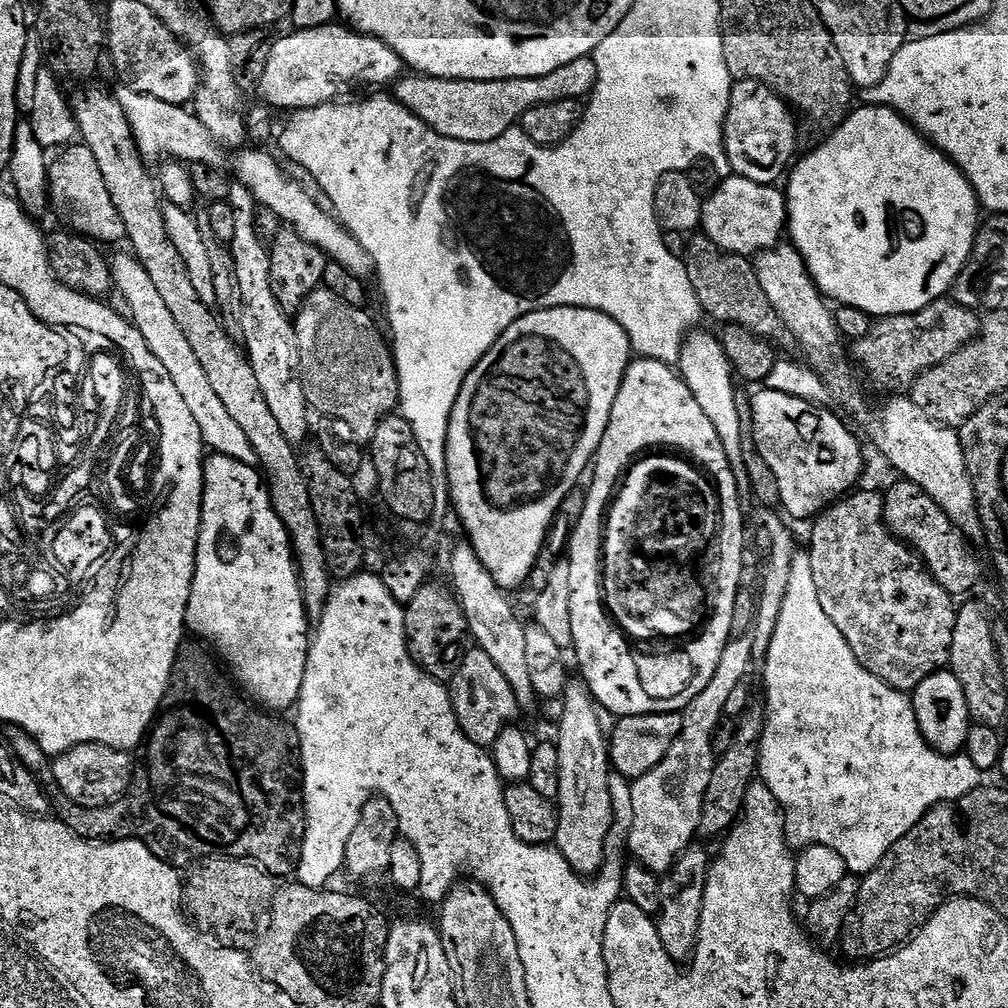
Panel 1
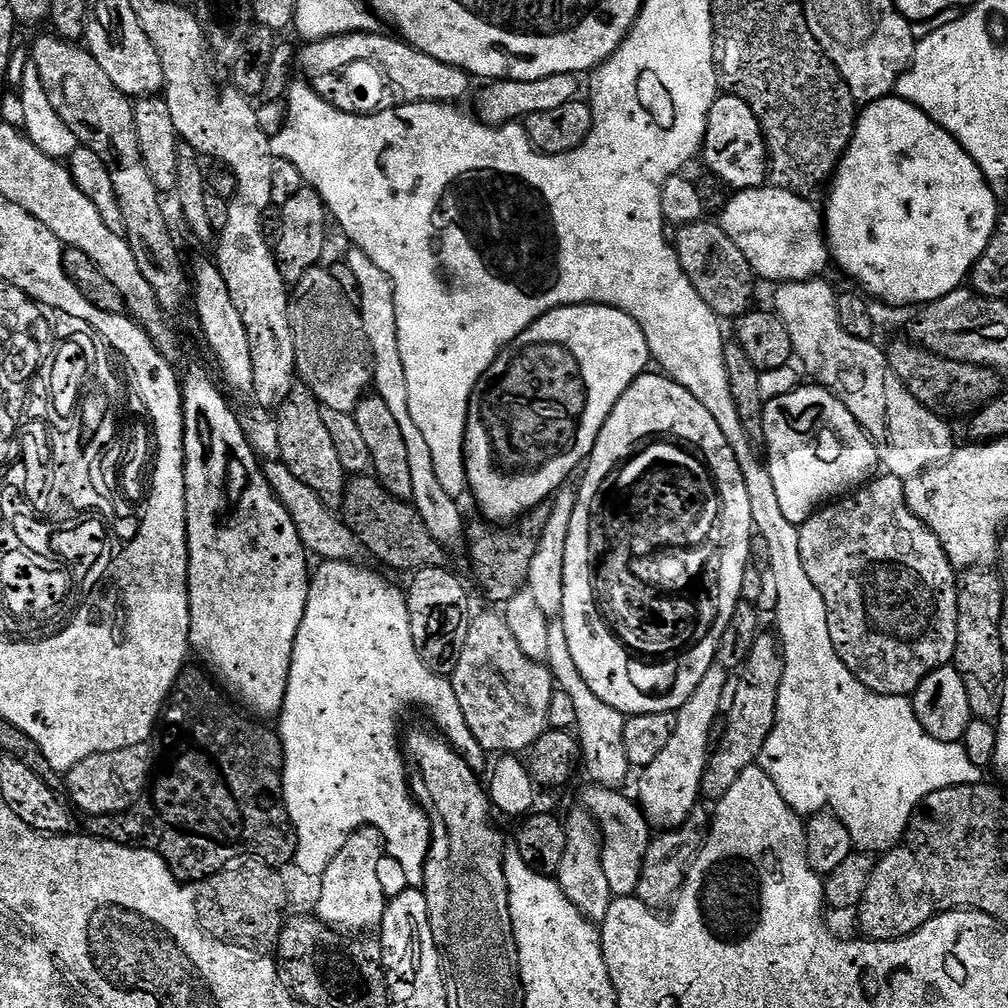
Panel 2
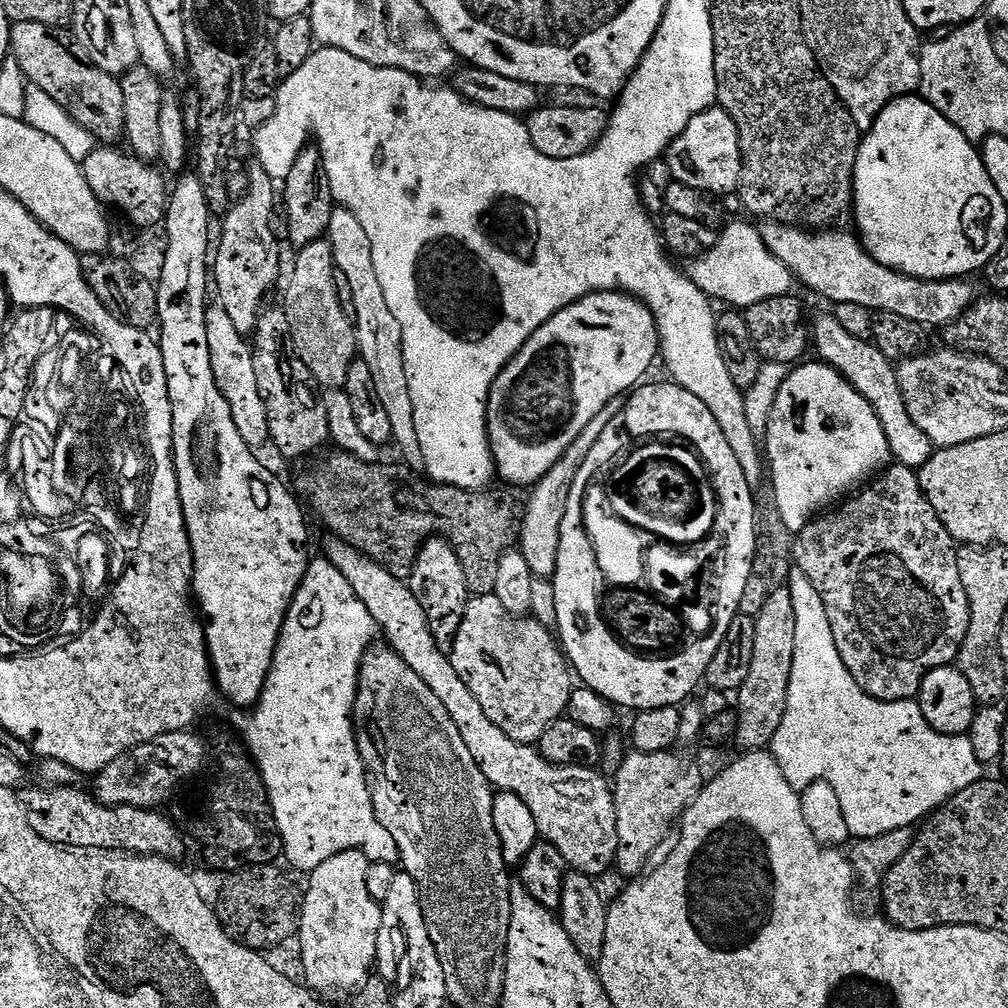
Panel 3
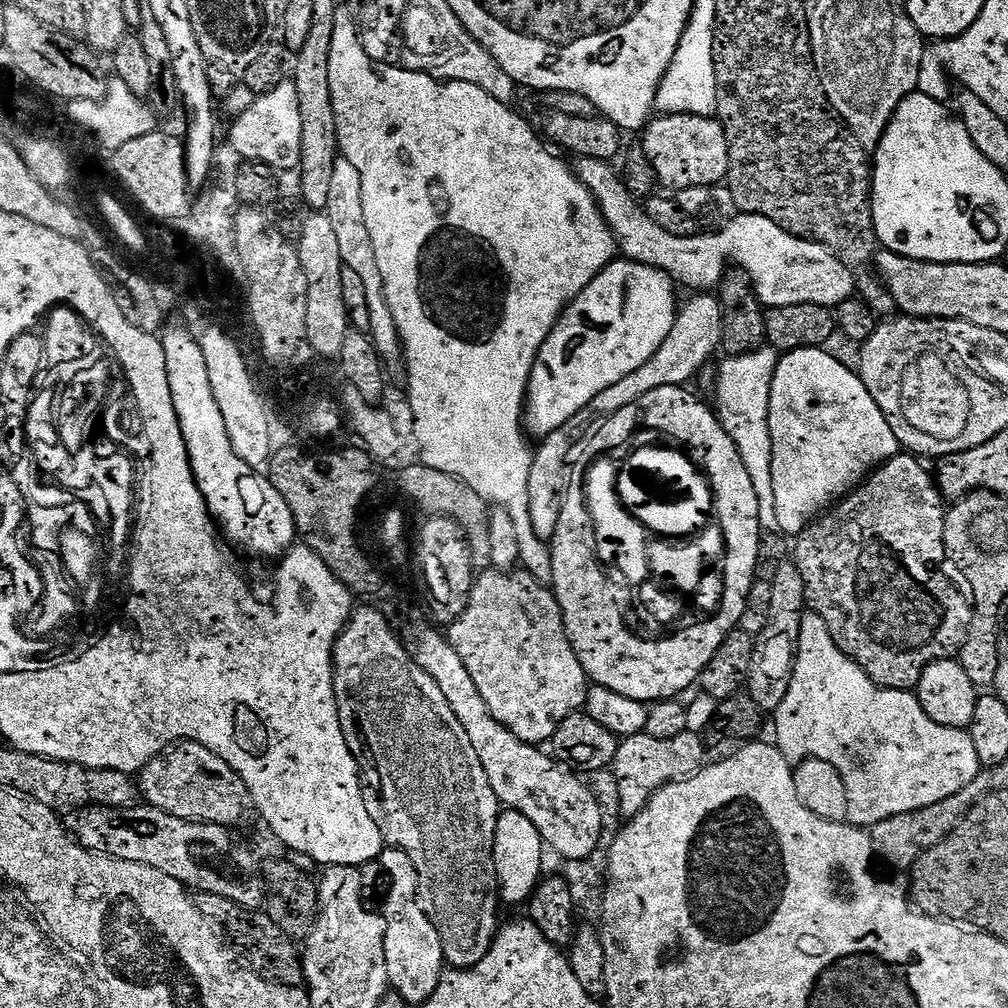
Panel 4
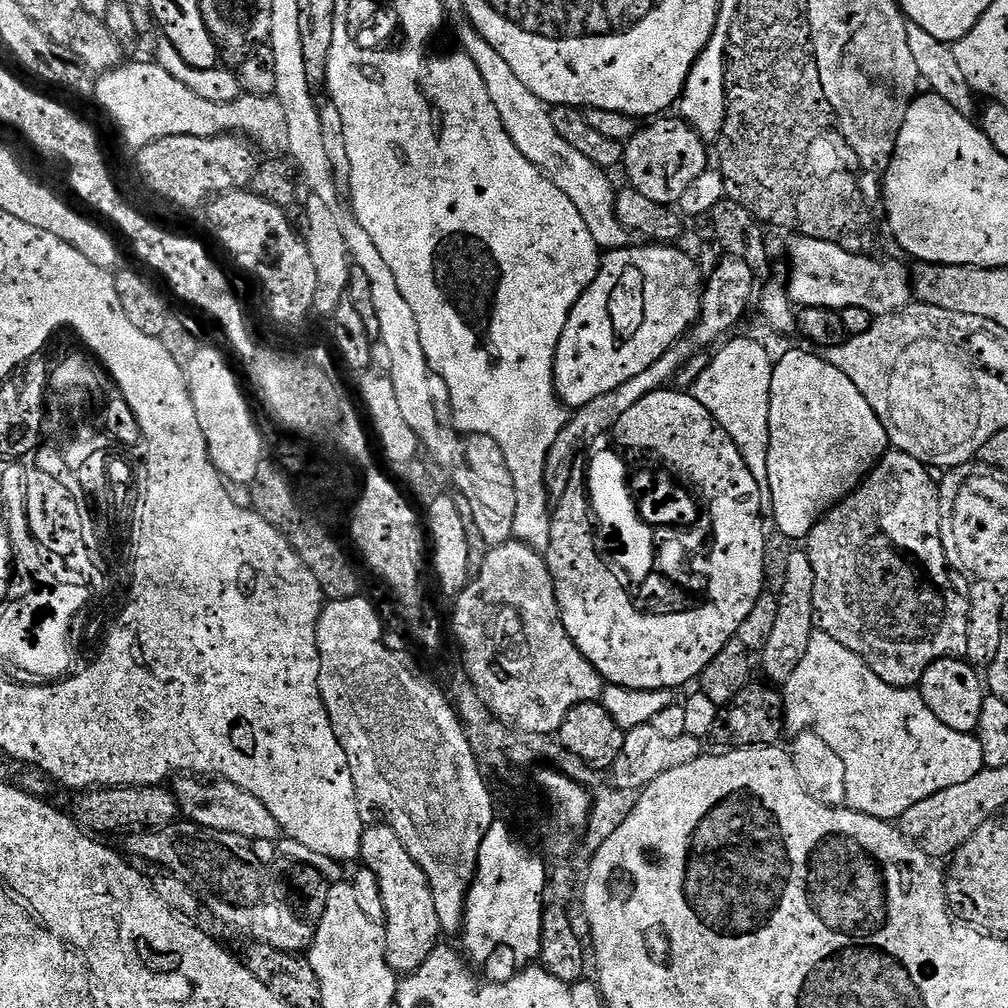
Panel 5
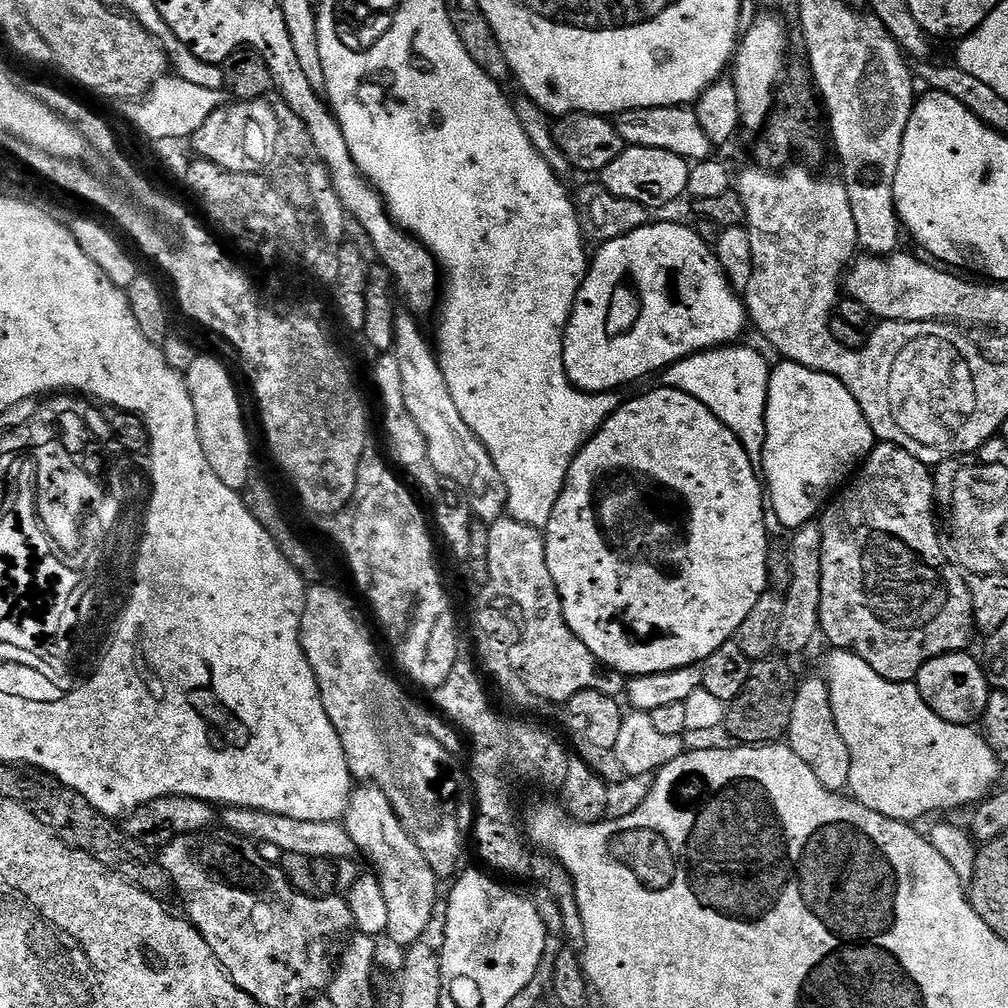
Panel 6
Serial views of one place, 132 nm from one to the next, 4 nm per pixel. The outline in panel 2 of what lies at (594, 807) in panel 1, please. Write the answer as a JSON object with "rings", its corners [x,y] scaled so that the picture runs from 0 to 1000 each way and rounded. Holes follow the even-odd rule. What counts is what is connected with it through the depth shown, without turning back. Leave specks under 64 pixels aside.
{"rings":[[[572,804],[563,812],[561,811],[560,823],[560,845],[550,871],[562,891],[573,900],[574,905],[579,910],[590,917],[598,916],[609,890],[601,872],[600,863],[597,861],[595,833],[590,814],[582,806]]]}

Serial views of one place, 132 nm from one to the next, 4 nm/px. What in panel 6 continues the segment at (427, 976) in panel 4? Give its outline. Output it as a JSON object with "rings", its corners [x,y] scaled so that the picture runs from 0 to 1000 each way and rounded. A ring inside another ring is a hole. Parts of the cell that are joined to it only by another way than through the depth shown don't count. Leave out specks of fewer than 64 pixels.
{"rings":[[[354,781],[339,816],[347,831],[351,831],[354,846],[369,856],[368,864],[377,872],[379,887],[383,890],[384,932],[400,938],[418,936],[422,932],[421,924],[433,905],[435,871],[419,843],[415,843],[399,819],[395,808],[387,800],[387,792],[383,792],[378,782]]]}

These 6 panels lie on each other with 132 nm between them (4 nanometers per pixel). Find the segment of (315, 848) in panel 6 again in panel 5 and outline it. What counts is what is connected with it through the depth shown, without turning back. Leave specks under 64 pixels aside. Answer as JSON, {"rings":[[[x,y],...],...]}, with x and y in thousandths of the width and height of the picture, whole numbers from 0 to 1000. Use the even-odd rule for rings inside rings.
{"rings":[[[183,768],[174,775],[174,778],[175,795],[179,801],[179,809],[184,814],[195,817],[197,821],[236,827],[251,835],[279,832],[280,823],[276,819],[276,812],[272,812],[272,808],[268,808],[268,804],[264,804],[264,800],[256,796],[252,788],[232,780],[232,776],[217,772],[199,772],[194,768]]]}

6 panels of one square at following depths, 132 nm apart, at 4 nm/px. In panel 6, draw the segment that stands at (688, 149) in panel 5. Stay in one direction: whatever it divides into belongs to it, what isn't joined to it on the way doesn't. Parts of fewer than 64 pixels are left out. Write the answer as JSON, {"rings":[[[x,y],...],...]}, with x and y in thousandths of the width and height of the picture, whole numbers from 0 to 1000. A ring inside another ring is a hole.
{"rings":[[[620,146],[619,151],[594,172],[593,179],[601,188],[605,188],[605,192],[625,196],[625,200],[651,208],[669,201],[675,193],[678,195],[682,191],[684,166],[684,160],[673,157],[673,153],[665,153],[665,149]]]}

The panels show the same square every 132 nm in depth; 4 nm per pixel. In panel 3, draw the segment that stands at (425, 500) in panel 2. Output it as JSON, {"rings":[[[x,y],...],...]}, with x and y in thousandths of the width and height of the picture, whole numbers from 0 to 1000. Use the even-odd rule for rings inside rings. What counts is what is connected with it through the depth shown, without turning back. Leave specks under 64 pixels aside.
{"rings":[[[333,204],[329,208],[323,237],[329,246],[334,267],[339,272],[343,272],[343,277],[347,279],[349,293],[347,310],[353,323],[353,347],[356,356],[363,359],[363,364],[371,374],[375,395],[383,407],[383,412],[387,414],[387,427],[392,443],[397,443],[397,448],[401,451],[398,452],[400,459],[404,460],[410,468],[420,469],[419,442],[415,442],[415,423],[411,423],[411,399],[407,395],[407,378],[403,375],[403,359],[399,355],[399,323],[395,323],[395,315],[391,315],[387,303],[383,301],[383,292],[379,292],[379,280],[375,280],[375,268],[371,268],[371,248],[367,248],[367,236],[363,236],[363,228],[359,225],[359,220],[355,220],[355,216],[351,216],[351,212],[345,206]]]}

